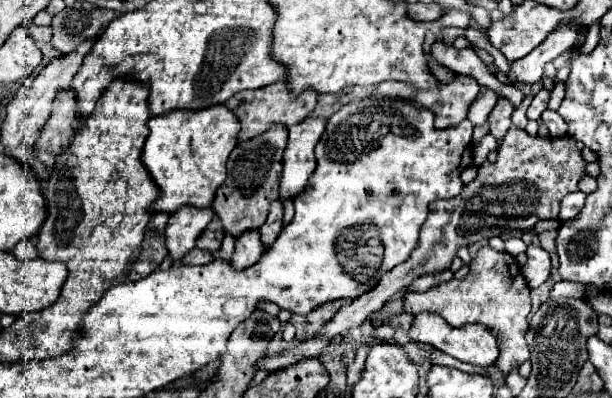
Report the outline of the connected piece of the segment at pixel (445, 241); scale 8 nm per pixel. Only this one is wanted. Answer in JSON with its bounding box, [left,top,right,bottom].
[256,128,586,372]

